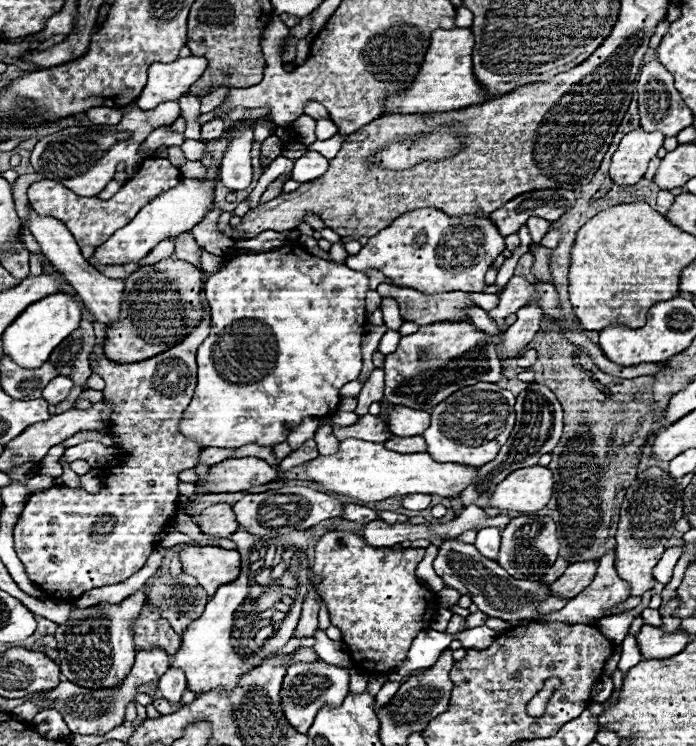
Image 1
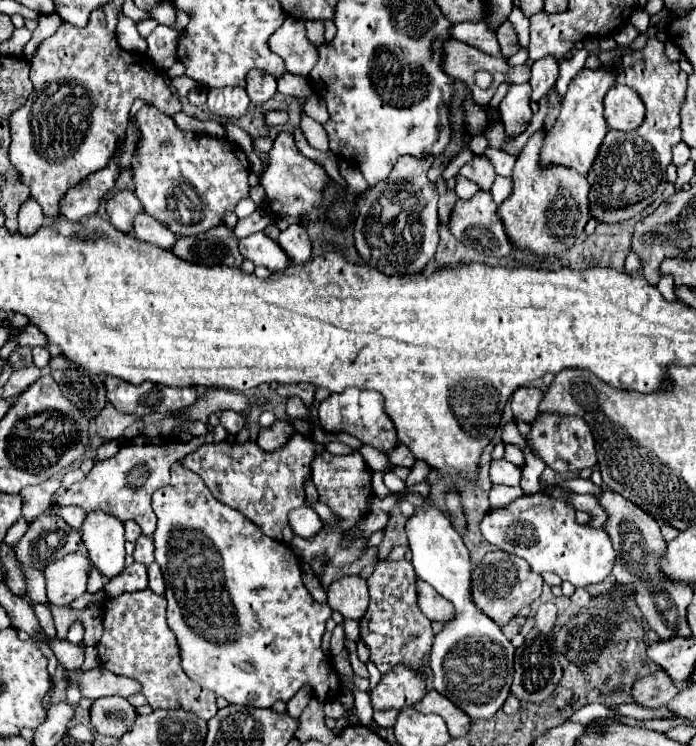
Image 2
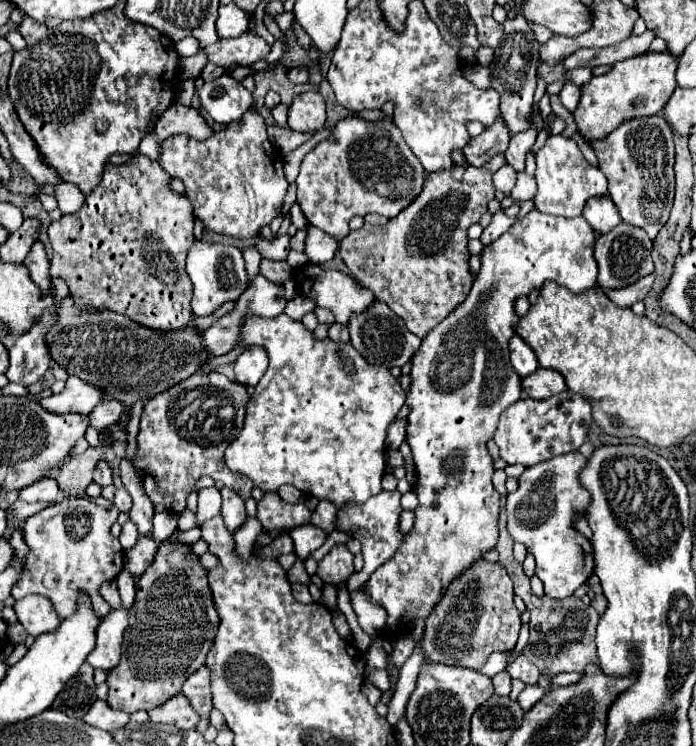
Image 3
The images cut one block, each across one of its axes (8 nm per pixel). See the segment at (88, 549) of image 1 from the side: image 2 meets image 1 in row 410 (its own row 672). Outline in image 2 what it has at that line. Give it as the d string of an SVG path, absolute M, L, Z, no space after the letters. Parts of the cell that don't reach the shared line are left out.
M150 588L120 594L116 598L108 598L102 606L102 612L104 612L102 618L104 634L96 650L100 664L106 670L140 682L142 692L154 710L184 708L196 712L204 720L210 720L218 712L216 694L204 690L202 686L196 686L196 682L192 682L180 666L176 636L166 624L164 596L154 594Z

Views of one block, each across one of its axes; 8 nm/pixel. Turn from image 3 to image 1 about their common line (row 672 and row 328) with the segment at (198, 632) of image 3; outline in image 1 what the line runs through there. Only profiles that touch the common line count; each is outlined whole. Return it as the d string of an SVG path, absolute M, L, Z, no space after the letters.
M166 258L152 266L142 266L126 278L124 300L116 324L110 324L104 340L104 356L120 362L140 362L176 346L204 318L200 304L200 272L184 260Z

